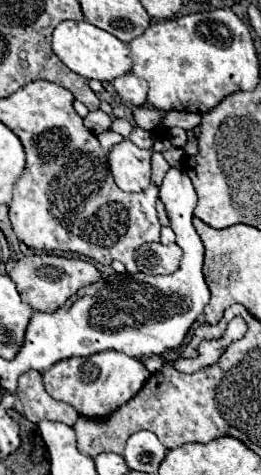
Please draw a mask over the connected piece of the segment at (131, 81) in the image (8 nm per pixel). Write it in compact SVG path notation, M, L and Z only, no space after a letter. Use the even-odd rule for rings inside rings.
M125 73L113 81L115 93L127 103L129 107L141 107L147 101L147 81L135 77L133 73Z

